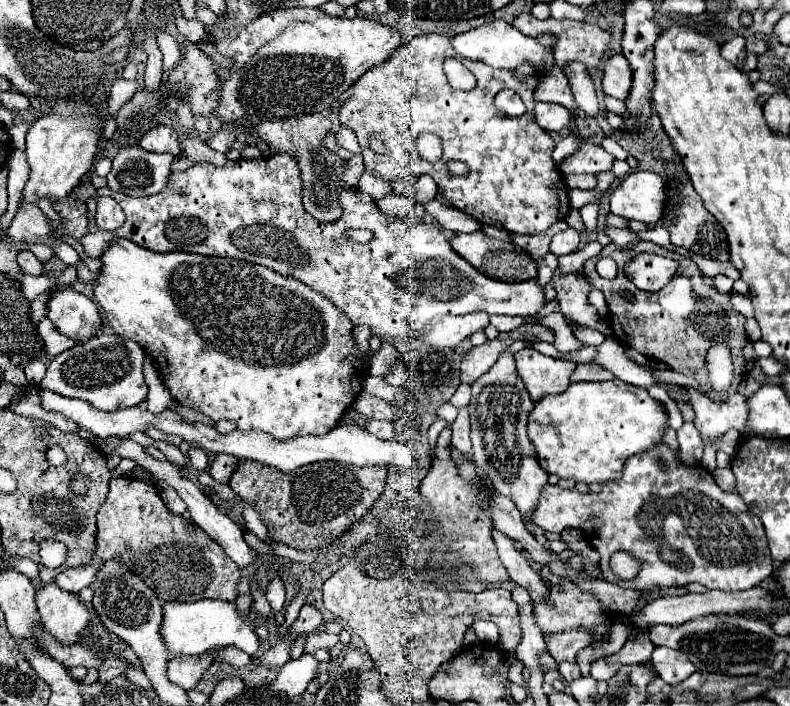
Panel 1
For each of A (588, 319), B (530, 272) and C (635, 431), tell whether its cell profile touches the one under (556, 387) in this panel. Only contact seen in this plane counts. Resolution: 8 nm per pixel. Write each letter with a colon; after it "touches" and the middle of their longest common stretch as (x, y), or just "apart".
A: apart
B: apart
C: touches (553, 394)

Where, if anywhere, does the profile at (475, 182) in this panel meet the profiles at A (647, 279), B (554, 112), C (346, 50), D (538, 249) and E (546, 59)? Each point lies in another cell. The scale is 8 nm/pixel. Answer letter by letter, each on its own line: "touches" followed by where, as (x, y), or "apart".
A: apart
B: touches (537, 121)
C: touches (365, 71)
D: touches (530, 234)
E: touches (487, 64)

